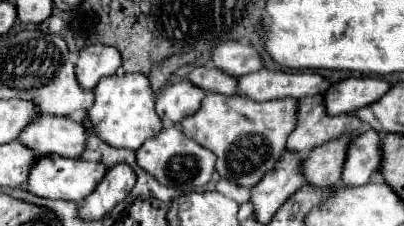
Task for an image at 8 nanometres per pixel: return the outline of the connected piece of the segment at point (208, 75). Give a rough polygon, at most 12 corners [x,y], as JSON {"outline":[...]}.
{"outline":[[196,66],[188,82],[216,92],[234,94],[234,78],[220,70]]}

